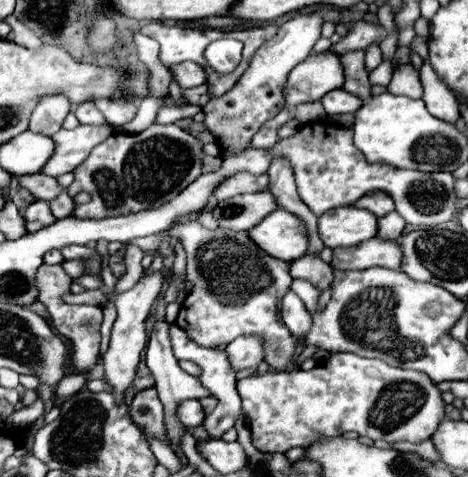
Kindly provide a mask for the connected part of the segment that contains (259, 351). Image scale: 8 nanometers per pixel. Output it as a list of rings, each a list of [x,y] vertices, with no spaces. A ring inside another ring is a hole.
[[[239,336],[227,346],[227,354],[235,370],[257,368],[263,362],[263,338],[261,336]]]

